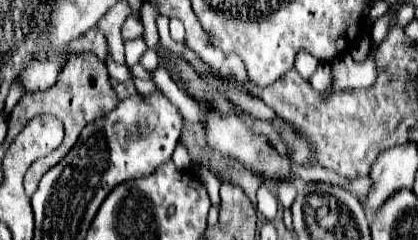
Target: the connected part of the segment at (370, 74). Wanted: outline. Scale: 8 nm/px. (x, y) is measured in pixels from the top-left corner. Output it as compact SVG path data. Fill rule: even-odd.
M378 43L370 45L370 51L362 63L352 63L350 53L340 55L332 67L334 67L334 83L330 89L334 91L348 91L348 89L362 89L372 87L378 77L376 67L376 49Z

